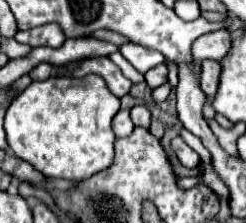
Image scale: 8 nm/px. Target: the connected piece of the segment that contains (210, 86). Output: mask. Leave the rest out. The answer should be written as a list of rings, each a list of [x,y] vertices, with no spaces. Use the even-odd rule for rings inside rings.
[[[203,60],[201,62],[201,90],[205,92],[207,98],[213,98],[217,92],[219,74],[221,74],[221,66],[217,60]]]

